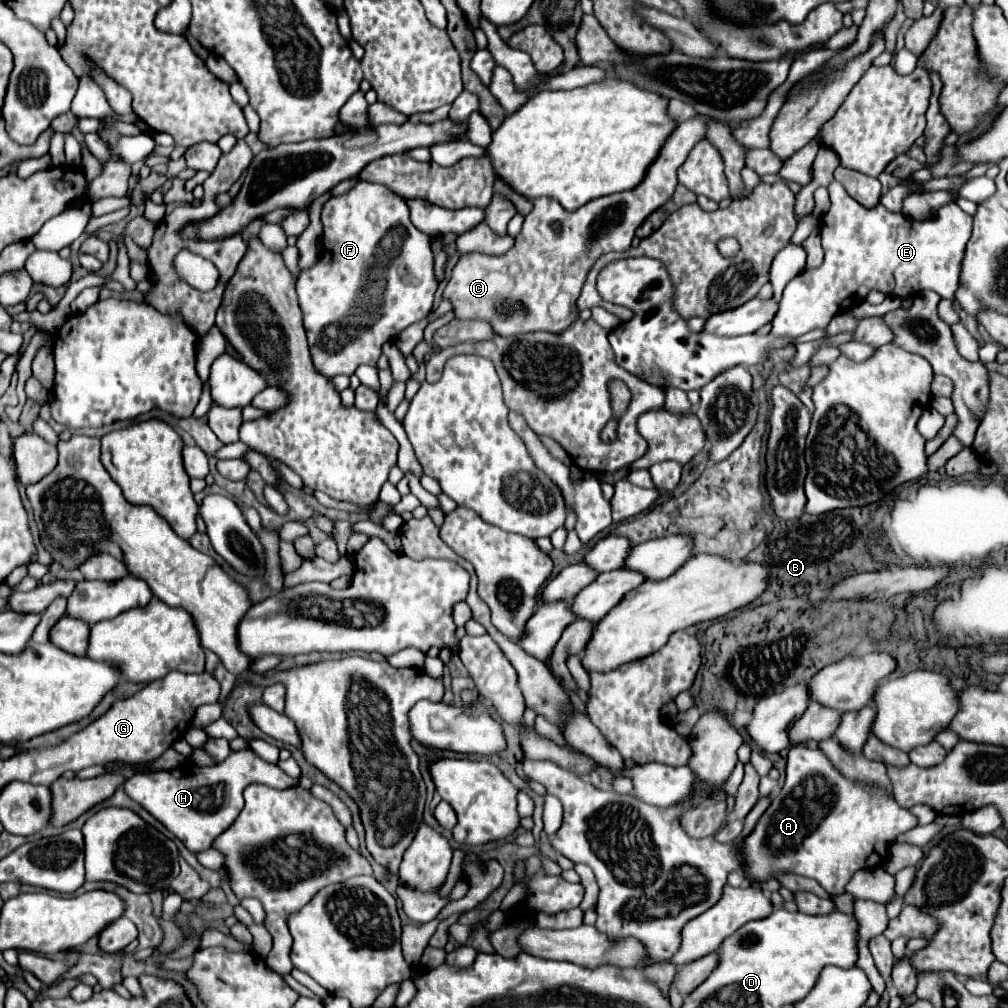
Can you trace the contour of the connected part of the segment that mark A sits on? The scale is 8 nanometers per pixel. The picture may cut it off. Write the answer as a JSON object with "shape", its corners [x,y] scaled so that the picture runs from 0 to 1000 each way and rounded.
{"shape":[[[788,739],[782,747],[780,777],[774,787],[766,793],[764,801],[752,813],[750,820],[734,836],[734,852],[738,862],[738,872],[754,880],[756,876],[768,872],[772,866],[788,866],[796,870],[810,872],[821,888],[835,888],[839,876],[855,860],[869,860],[881,852],[881,840],[889,828],[899,826],[911,818],[911,813],[887,793],[875,791],[871,783],[859,783],[857,779],[847,779],[839,775],[819,753],[819,749],[800,739]]]}

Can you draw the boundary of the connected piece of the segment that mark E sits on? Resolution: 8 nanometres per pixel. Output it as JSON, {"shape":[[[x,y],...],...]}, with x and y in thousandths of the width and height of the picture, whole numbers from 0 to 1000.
{"shape":[[[831,180],[821,184],[821,191],[825,203],[815,215],[813,229],[817,261],[812,267],[793,271],[782,281],[768,313],[766,334],[792,334],[806,326],[815,326],[829,311],[855,301],[863,287],[887,295],[905,295],[911,289],[923,287],[935,297],[946,297],[952,259],[964,227],[960,211],[948,201],[940,201],[925,217],[907,219],[883,211],[877,203],[867,207],[855,205]]]}

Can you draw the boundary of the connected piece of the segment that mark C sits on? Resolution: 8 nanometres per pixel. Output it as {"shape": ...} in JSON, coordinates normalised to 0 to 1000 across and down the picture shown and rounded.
{"shape":[[[692,114],[690,118],[679,120],[675,122],[667,134],[661,138],[661,142],[657,144],[653,156],[649,158],[649,162],[643,166],[637,182],[625,189],[617,189],[617,191],[609,191],[609,193],[601,193],[595,197],[589,197],[581,203],[577,203],[571,209],[560,209],[558,215],[554,215],[556,219],[556,231],[548,231],[544,227],[544,221],[550,219],[550,197],[534,197],[530,199],[528,209],[522,213],[520,225],[518,229],[512,233],[512,241],[510,245],[500,251],[500,253],[478,253],[478,251],[466,251],[462,255],[456,255],[456,259],[452,261],[448,275],[440,287],[440,295],[444,295],[450,303],[452,314],[454,316],[478,316],[484,318],[486,322],[490,322],[492,330],[498,334],[506,334],[506,332],[514,332],[514,330],[522,330],[522,328],[552,328],[552,320],[546,313],[546,301],[550,299],[550,295],[556,289],[562,289],[567,293],[567,297],[571,297],[581,281],[581,273],[585,271],[587,263],[605,249],[621,249],[627,241],[629,229],[633,223],[637,223],[637,219],[649,209],[653,207],[653,203],[659,203],[667,191],[669,186],[673,182],[671,178],[671,168],[679,162],[679,158],[683,156],[685,148],[700,134],[700,116]]]}

